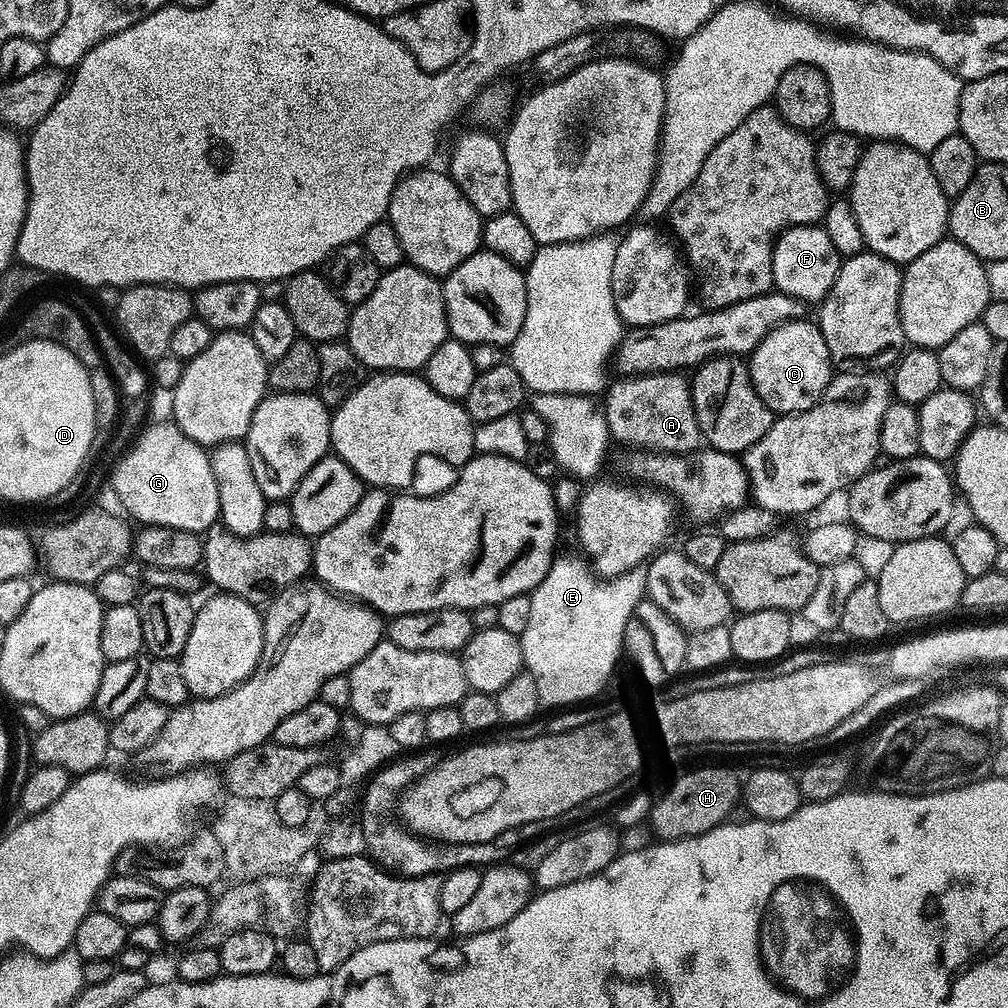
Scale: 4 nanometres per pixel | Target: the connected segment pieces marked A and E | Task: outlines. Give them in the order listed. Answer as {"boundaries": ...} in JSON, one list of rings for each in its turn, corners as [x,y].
{"boundaries":[[[[651,372],[645,376],[620,376],[607,385],[602,396],[608,434],[613,441],[625,444],[628,450],[649,452],[694,452],[701,447],[702,437],[698,418],[694,414],[692,390],[687,379],[680,372]]],[[[559,555],[556,559],[553,559],[552,565],[550,566],[550,570],[546,574],[546,578],[542,578],[542,582],[540,583],[540,585],[537,586],[534,589],[534,591],[532,591],[530,594],[530,616],[528,617],[526,621],[526,630],[524,631],[523,634],[521,634],[521,636],[518,637],[520,641],[520,655],[522,657],[523,667],[526,669],[528,675],[532,677],[532,681],[535,684],[536,694],[537,694],[539,703],[544,706],[545,704],[566,704],[565,706],[576,706],[576,705],[579,705],[581,702],[591,701],[588,699],[590,699],[591,696],[594,695],[595,692],[599,690],[599,688],[602,688],[602,685],[605,683],[605,681],[607,681],[609,676],[613,675],[615,668],[612,668],[612,667],[614,667],[615,664],[619,662],[620,656],[622,660],[622,653],[624,652],[624,635],[626,634],[626,622],[630,622],[630,618],[634,614],[634,610],[636,609],[637,606],[639,606],[641,600],[645,599],[645,596],[646,596],[646,571],[643,567],[638,567],[638,568],[635,568],[634,570],[630,570],[629,572],[627,572],[626,574],[622,574],[621,576],[613,576],[611,578],[601,578],[593,573],[591,567],[589,567],[589,565],[585,563],[585,561],[581,559],[579,555],[576,555],[576,556],[560,557]]]]}

